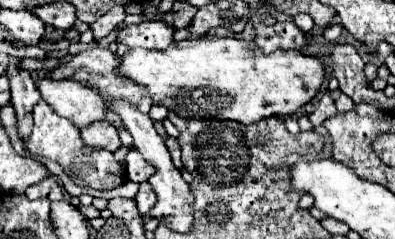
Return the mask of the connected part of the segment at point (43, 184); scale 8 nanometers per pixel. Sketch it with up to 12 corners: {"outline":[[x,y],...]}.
{"outline":[[56,177],[42,179],[26,189],[28,199],[64,199]]}

